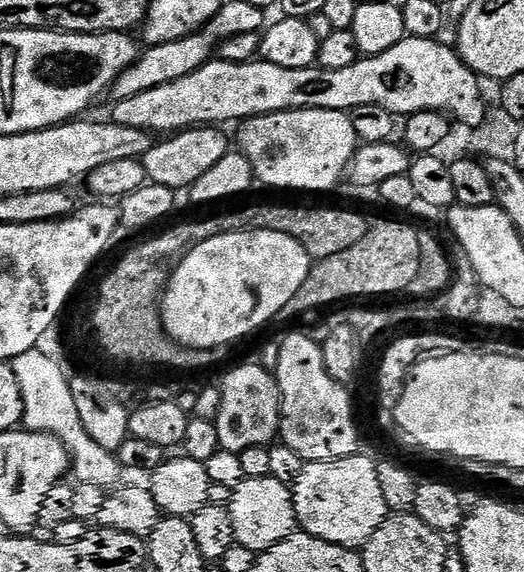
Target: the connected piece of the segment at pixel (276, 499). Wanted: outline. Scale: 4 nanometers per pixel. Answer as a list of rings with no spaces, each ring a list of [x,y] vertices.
[[[246,478],[234,489],[228,507],[232,516],[234,541],[256,552],[271,550],[288,535],[295,533],[298,517],[294,511],[293,489],[275,478]]]

